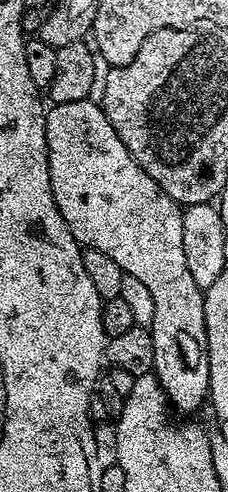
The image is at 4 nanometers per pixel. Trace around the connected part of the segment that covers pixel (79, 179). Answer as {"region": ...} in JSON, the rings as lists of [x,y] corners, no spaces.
{"region":[[[89,99],[87,101],[79,101],[78,103],[52,105],[47,110],[44,118],[44,126],[46,127],[50,187],[54,195],[54,203],[66,223],[66,227],[70,227],[70,231],[79,245],[102,251],[102,255],[110,255],[110,259],[114,259],[114,263],[118,263],[118,267],[125,275],[139,279],[150,290],[150,295],[154,295],[154,323],[150,328],[152,338],[154,339],[154,372],[156,378],[160,380],[160,385],[164,388],[164,393],[168,397],[169,406],[177,414],[179,414],[178,412],[194,412],[203,401],[205,404],[206,398],[209,396],[208,376],[210,375],[210,367],[208,366],[208,336],[206,335],[206,319],[204,318],[204,294],[198,287],[198,283],[194,283],[194,279],[190,276],[190,267],[186,264],[186,251],[182,247],[181,206],[177,205],[174,199],[170,199],[170,195],[166,195],[166,191],[162,189],[160,184],[132,158],[132,153],[126,151],[126,143],[122,143],[122,139],[118,139],[118,131],[114,131],[110,119],[106,119],[103,108],[97,102]]]}

